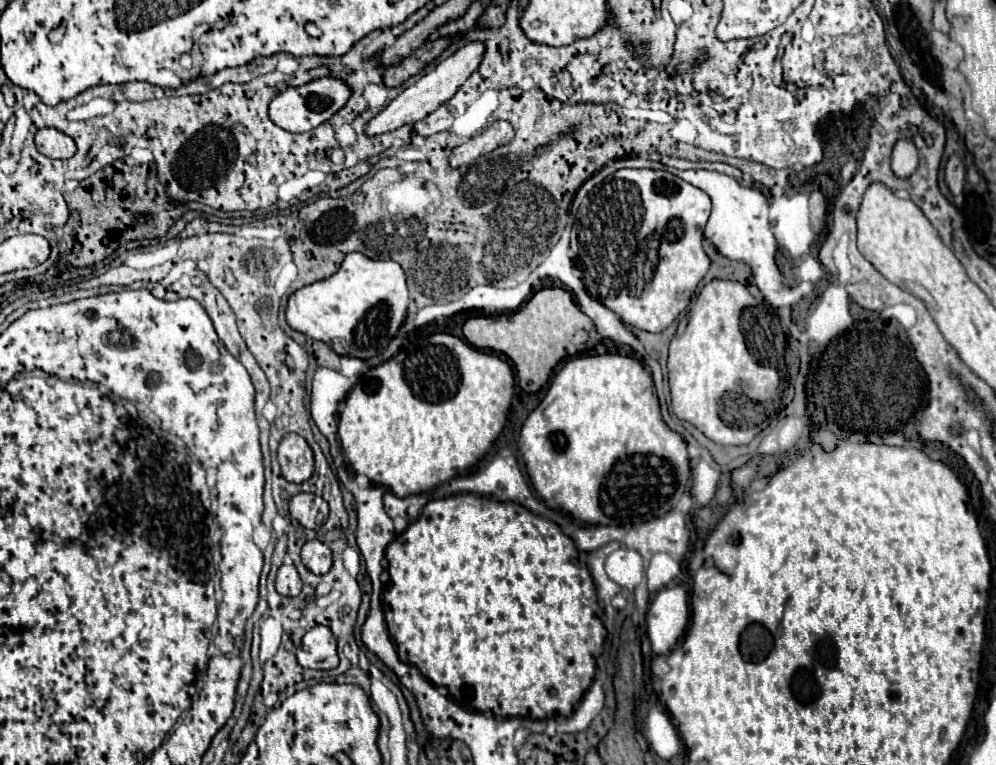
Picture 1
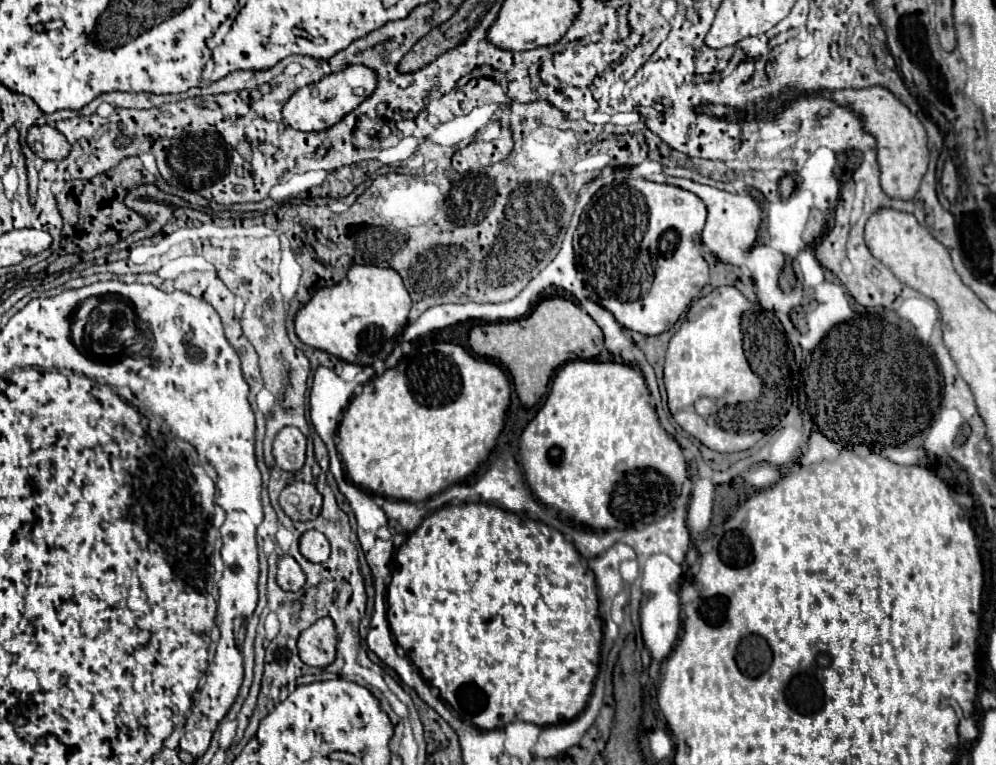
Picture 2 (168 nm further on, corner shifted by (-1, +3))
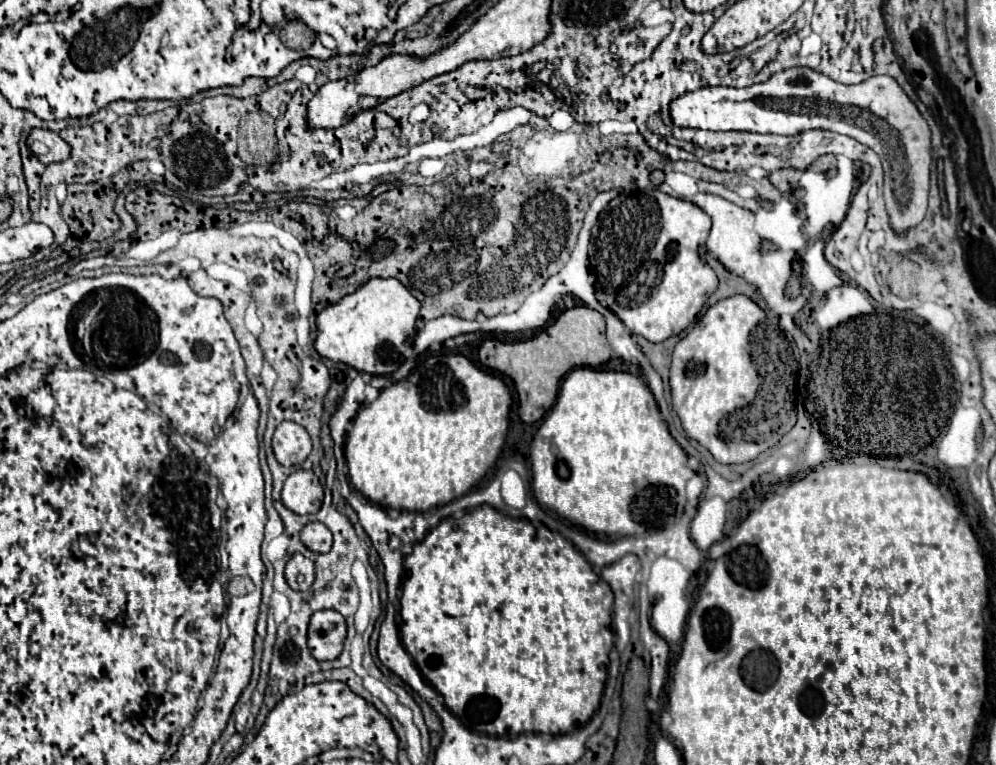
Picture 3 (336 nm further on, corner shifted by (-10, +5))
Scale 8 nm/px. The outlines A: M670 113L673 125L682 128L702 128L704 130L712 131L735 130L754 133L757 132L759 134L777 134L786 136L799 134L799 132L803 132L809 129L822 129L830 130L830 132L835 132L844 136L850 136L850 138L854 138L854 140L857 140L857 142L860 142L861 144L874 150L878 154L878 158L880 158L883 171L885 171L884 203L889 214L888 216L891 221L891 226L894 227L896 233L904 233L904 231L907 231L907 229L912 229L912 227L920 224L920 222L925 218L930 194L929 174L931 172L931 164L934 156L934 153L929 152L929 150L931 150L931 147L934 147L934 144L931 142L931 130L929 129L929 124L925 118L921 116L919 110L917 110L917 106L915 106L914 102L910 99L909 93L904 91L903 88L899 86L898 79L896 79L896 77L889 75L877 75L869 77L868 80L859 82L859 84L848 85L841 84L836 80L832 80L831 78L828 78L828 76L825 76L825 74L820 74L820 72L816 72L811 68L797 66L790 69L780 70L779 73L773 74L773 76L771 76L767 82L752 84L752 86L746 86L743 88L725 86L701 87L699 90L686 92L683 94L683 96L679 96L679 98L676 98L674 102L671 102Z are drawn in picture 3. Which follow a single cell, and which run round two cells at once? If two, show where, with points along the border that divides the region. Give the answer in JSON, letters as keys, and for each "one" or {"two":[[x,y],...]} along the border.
{"A":"one"}

